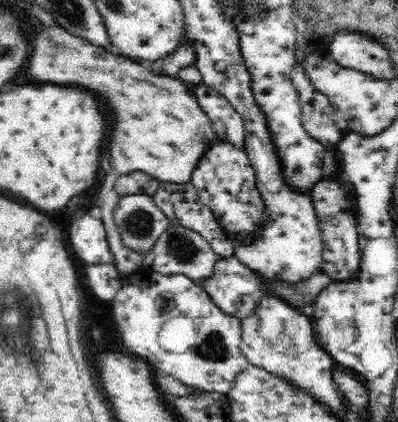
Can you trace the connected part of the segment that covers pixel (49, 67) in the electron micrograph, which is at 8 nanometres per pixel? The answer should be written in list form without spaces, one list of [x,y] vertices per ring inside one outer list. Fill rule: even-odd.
[[[38,25],[36,37],[32,37],[32,61],[24,71],[36,81],[50,81],[58,85],[80,85],[86,89],[98,89],[96,93],[112,109],[112,141],[108,141],[108,155],[112,171],[102,177],[102,185],[96,199],[96,209],[102,210],[99,217],[106,230],[106,242],[113,254],[112,262],[118,272],[130,275],[145,266],[144,257],[132,252],[120,236],[113,220],[114,211],[119,205],[120,196],[114,189],[114,181],[120,175],[132,171],[144,172],[162,182],[191,183],[192,172],[210,151],[210,145],[219,143],[222,138],[215,132],[212,120],[206,116],[198,104],[188,83],[168,74],[156,74],[122,54],[115,55],[103,47],[68,35],[60,27]]]

